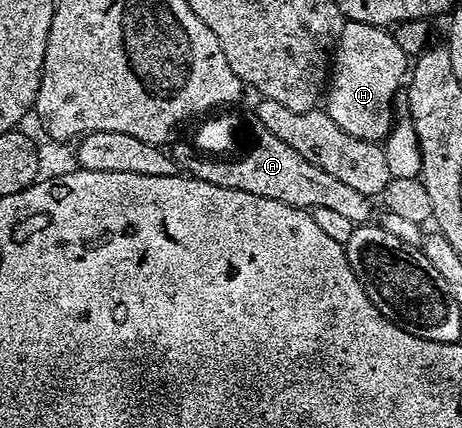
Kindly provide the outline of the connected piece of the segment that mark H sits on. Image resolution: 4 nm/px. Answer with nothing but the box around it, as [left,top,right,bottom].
[325,21,409,141]

